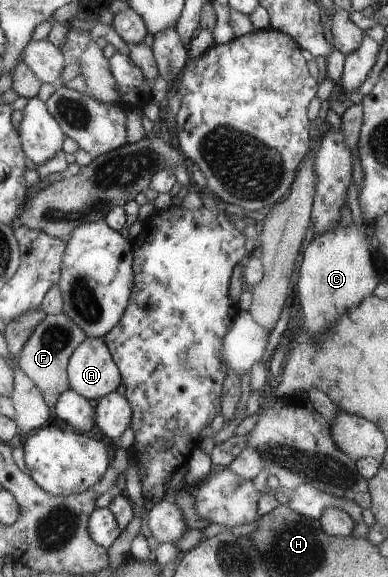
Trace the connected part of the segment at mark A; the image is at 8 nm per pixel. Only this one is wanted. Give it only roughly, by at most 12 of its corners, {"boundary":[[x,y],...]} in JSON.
{"boundary":[[103,337],[69,357],[69,387],[99,400],[121,384]]}

